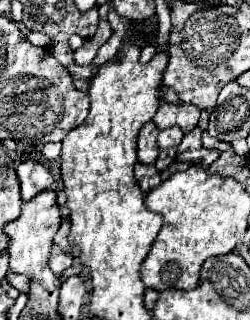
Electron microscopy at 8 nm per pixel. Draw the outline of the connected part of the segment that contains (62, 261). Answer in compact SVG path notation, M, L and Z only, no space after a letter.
M53 247L53 257L51 257L51 265L49 267L51 267L51 271L55 275L61 275L65 269L71 267L71 263L73 263L73 255L71 253L65 253L59 247Z

